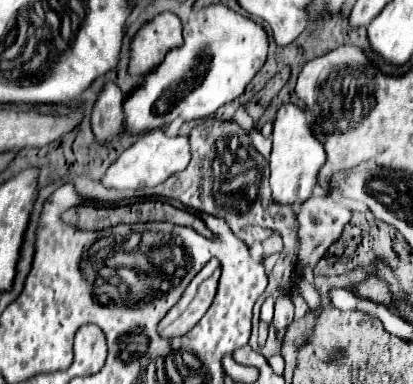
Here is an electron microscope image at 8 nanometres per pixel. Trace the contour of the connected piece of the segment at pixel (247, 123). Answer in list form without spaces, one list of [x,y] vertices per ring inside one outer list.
[[[251,96],[243,105],[238,108],[236,112],[236,121],[242,128],[244,128],[246,132],[250,132],[252,128],[256,127],[256,123],[247,113],[247,108],[250,105],[252,98],[253,97]]]

